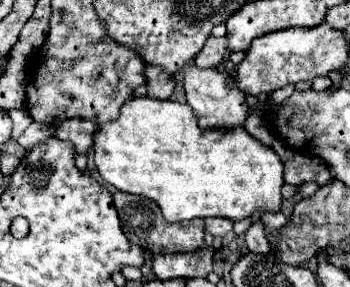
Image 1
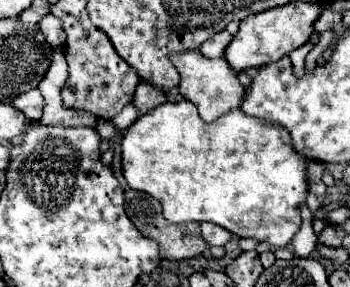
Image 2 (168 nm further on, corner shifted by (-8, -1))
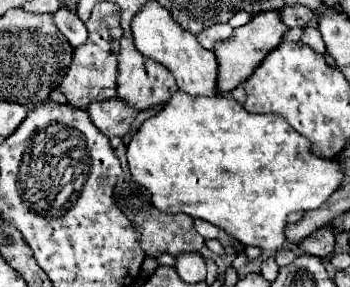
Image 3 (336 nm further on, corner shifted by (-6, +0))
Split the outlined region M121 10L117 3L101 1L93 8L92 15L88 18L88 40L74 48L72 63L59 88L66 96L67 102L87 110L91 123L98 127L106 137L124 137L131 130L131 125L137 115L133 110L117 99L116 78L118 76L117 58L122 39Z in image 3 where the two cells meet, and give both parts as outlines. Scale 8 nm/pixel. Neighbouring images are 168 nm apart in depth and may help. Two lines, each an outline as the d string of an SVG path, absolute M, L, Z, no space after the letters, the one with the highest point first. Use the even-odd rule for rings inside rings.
M101 1L93 8L88 18L88 40L74 48L72 63L59 88L67 102L87 110L89 103L106 101L117 97L116 78L118 76L117 58L122 39L121 10L117 3Z
M114 97L106 101L89 103L87 114L90 115L91 123L94 123L103 135L109 138L122 138L130 132L137 111Z

